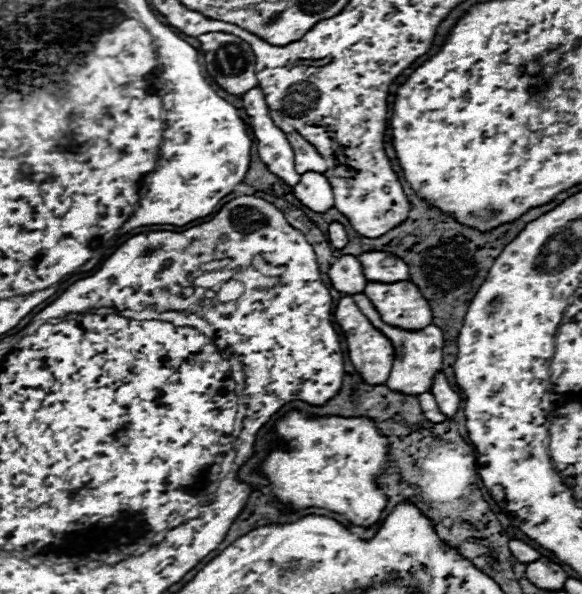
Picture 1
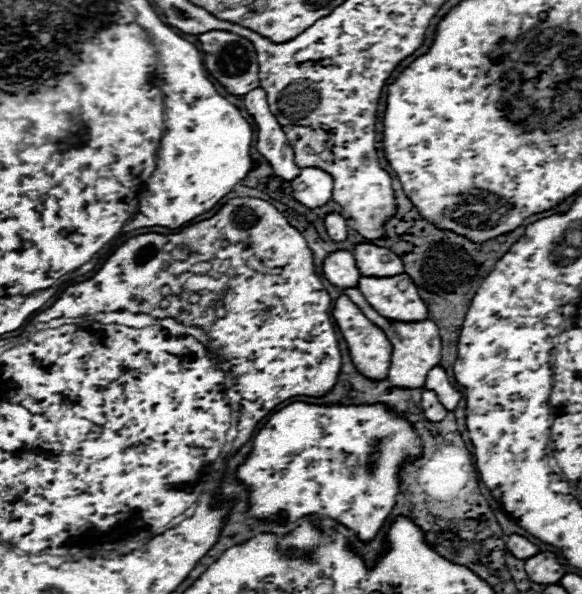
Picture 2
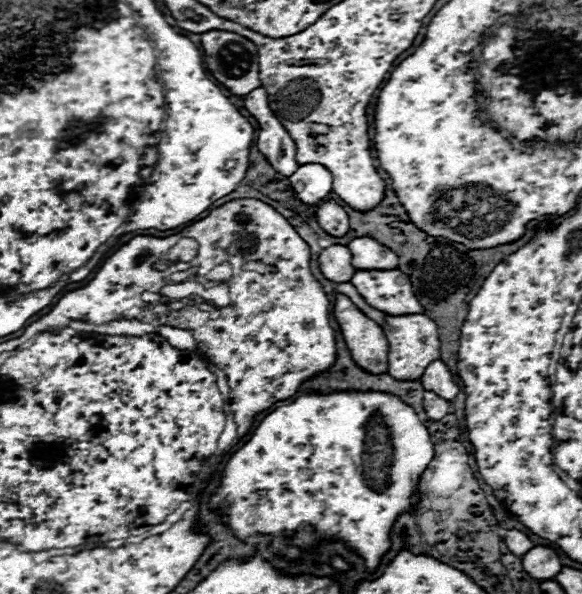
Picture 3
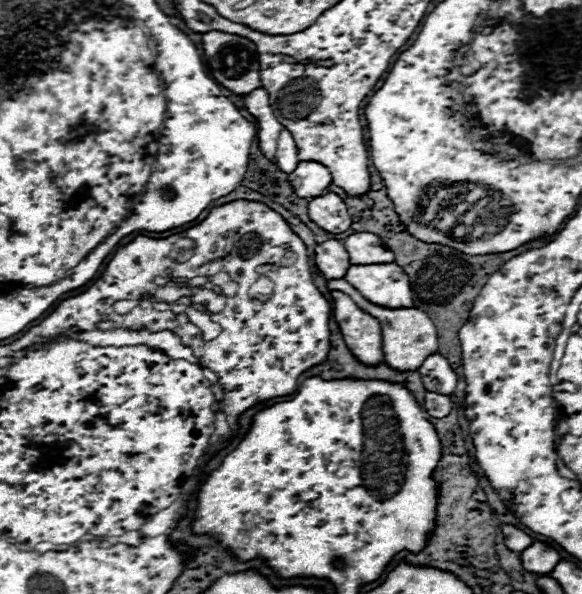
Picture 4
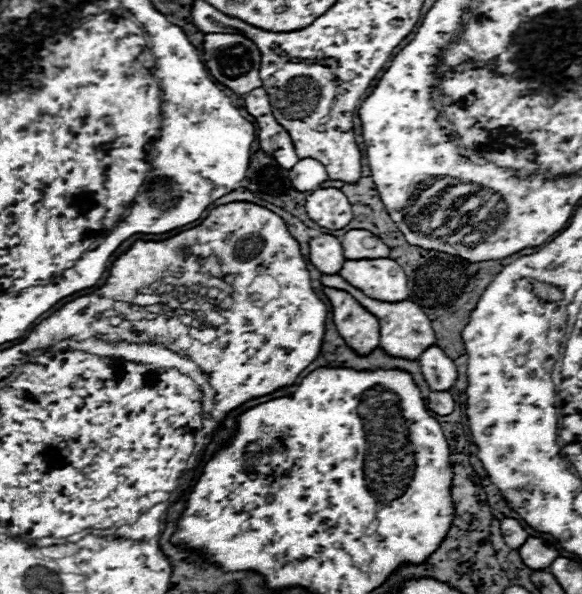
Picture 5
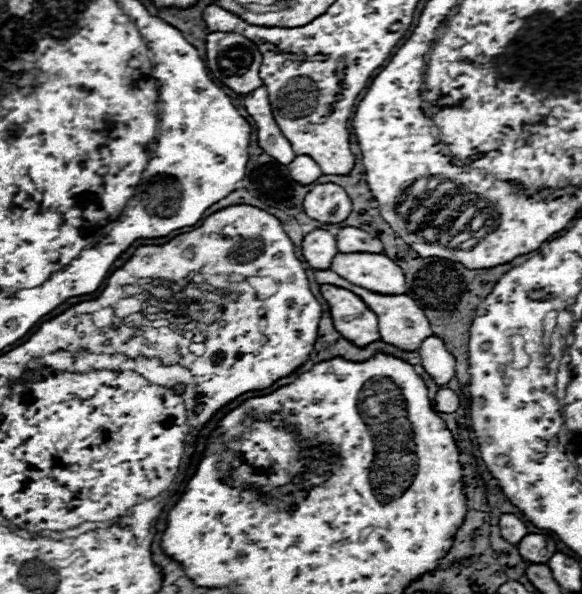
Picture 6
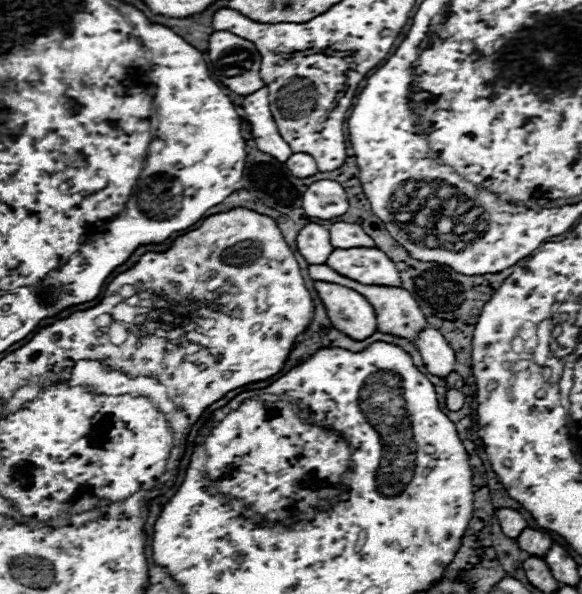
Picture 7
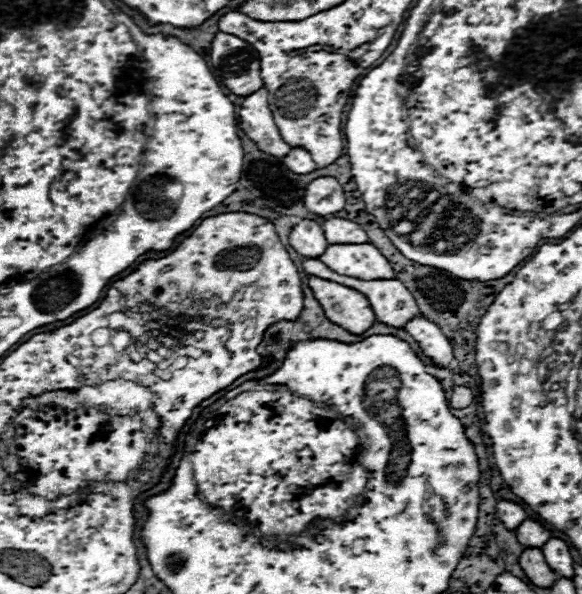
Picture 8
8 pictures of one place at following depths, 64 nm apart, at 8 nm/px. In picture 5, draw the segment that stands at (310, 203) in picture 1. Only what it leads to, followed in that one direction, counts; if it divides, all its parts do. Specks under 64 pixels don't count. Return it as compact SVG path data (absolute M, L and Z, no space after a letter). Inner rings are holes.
M300 158L294 168L290 168L290 180L296 190L312 192L328 178L324 166L314 158Z

